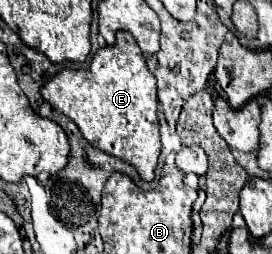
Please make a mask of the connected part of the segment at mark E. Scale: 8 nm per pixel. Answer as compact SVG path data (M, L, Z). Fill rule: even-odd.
M118 32L116 34L116 44L114 46L106 46L100 48L88 70L62 70L58 72L50 82L46 82L42 86L42 96L48 104L52 104L52 108L56 108L58 112L66 114L82 132L82 136L98 150L112 154L128 164L132 164L140 178L144 182L152 182L154 180L154 168L156 168L156 160L160 156L162 144L160 144L160 124L158 124L158 100L156 100L156 78L152 76L152 72L146 66L144 54L138 48L136 40L132 38L130 32Z

